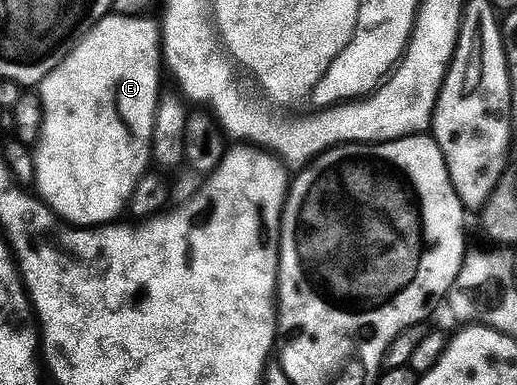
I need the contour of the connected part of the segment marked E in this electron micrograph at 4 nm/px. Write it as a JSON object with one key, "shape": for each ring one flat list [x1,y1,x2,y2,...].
{"shape":[[106,17,103,21,99,21,91,29,91,33,87,33,87,37,83,37,83,41,79,41,79,45,67,57,67,61,63,61,63,65,59,65,59,69,52,71,39,85,39,98,45,116,43,117,43,133,35,144,34,151,37,152,33,155,33,179,37,182,35,191,41,202,47,204,58,219,74,228,103,227,120,220,126,214,131,201,131,193,135,193,135,185,139,185,139,181,150,170,153,158,153,126,157,116,157,102,161,100,163,94,157,70,162,70,163,56,162,28,156,18,155,20,149,18,118,18,115,21,117,23,112,23,113,19]]}

